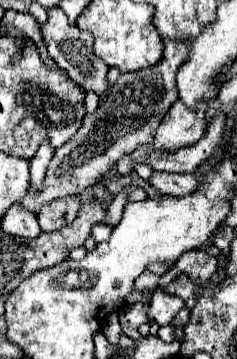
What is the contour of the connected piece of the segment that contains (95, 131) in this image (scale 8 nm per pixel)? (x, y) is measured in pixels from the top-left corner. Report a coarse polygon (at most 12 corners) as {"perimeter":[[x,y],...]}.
{"perimeter":[[188,41],[160,63],[122,73],[106,101],[56,149],[42,191],[20,203],[80,195],[122,155],[150,143],[178,99]]}

